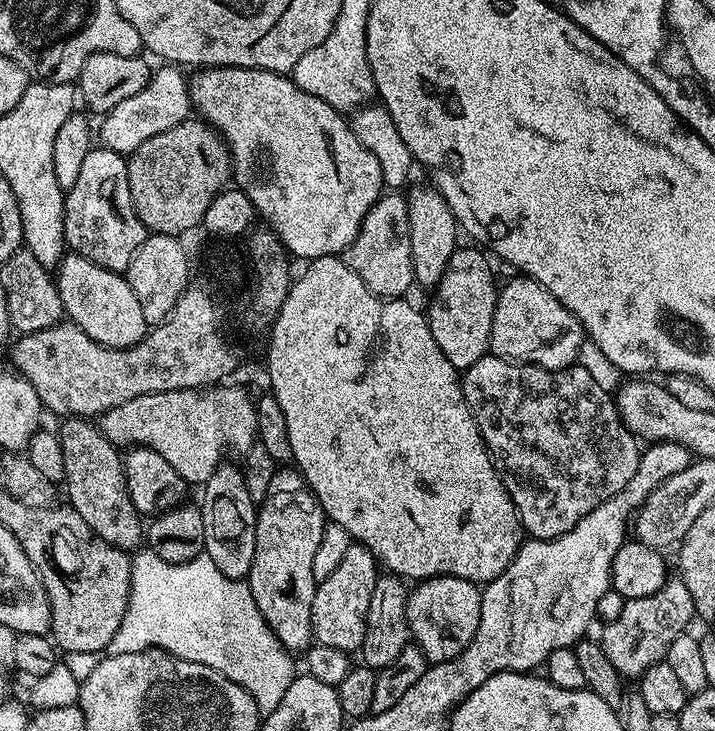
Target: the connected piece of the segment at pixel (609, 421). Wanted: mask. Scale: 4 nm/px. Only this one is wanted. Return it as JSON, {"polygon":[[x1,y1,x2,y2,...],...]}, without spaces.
{"polygon":[[489,354,463,369,462,387,488,455,518,510,521,529,531,539,553,540,574,530,594,506,614,498,634,478,640,465,641,445,636,445,637,437,621,420,613,393,602,390,585,368,542,368]]}

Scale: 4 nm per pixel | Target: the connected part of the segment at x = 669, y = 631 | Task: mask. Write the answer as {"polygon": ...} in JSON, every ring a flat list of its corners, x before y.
{"polygon":[[668,578,665,579,664,585,656,594,650,594,646,598,625,600,621,614,614,621,603,625,604,633,599,633,598,639,602,650,606,650,606,658,610,658,610,662,614,662,621,677,639,678,642,674,646,674,646,670,650,670,650,666,661,663,667,657,670,642,674,642,674,638,682,635,687,629,684,627,694,620,695,616,696,607,690,598,690,590,686,590,686,582,682,582,678,578]]}

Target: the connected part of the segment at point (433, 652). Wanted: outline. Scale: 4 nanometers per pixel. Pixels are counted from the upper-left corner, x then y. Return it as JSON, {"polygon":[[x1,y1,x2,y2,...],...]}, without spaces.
{"polygon":[[433,576,417,583,405,601,409,635,431,665,457,657,473,640,481,621,481,589,466,579]]}

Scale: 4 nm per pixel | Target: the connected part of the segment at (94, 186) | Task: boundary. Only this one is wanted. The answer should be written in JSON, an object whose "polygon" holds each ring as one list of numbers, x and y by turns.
{"polygon":[[93,146,64,198,64,243,75,255,111,272,127,273,134,250,142,246,145,226,135,213,127,182,125,157,103,146]]}

